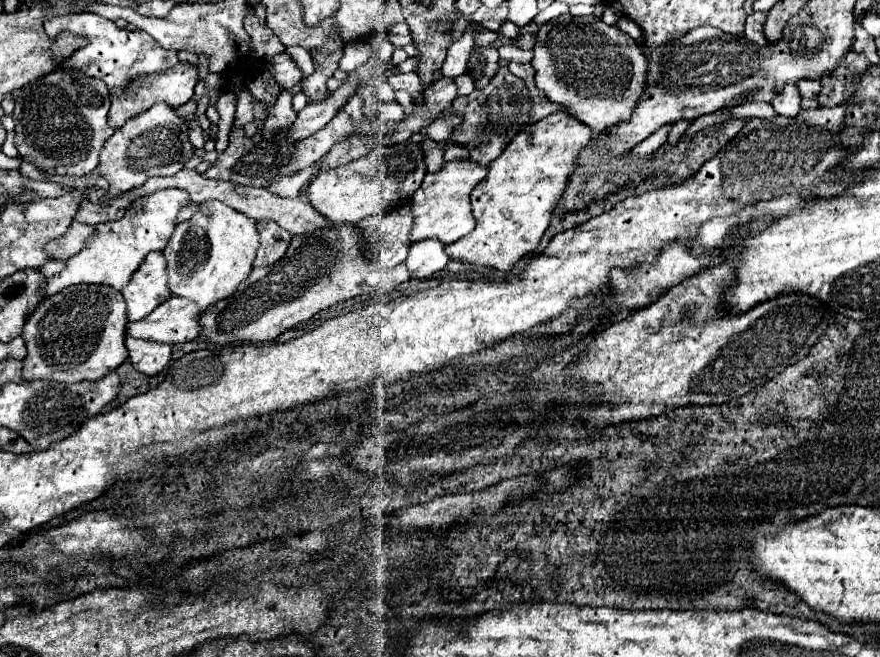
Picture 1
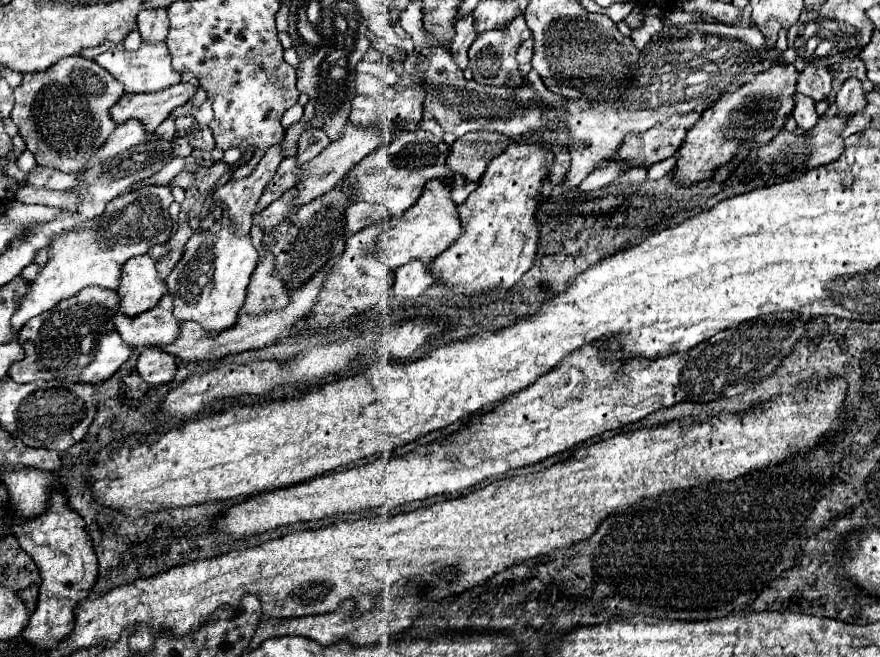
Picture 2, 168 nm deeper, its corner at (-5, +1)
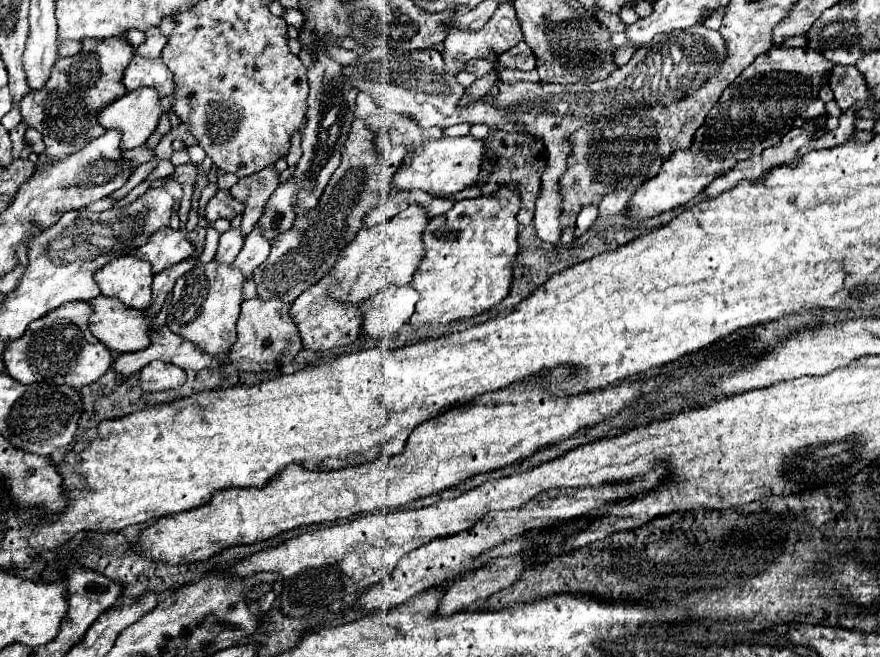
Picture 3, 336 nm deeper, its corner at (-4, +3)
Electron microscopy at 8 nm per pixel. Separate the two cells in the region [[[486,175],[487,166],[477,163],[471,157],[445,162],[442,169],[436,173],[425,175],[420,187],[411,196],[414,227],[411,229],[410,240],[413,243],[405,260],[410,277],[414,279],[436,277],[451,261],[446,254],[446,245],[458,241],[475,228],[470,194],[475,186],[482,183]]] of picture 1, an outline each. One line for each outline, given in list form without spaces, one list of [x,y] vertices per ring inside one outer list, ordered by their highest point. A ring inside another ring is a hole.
[[[471,157],[445,162],[436,173],[425,175],[420,187],[411,196],[414,227],[411,229],[410,240],[415,242],[437,237],[442,244],[448,245],[471,233],[475,228],[475,217],[471,209],[470,194],[486,175],[487,166],[477,163]]]
[[[437,237],[413,242],[405,260],[410,277],[414,279],[436,277],[451,261],[445,249],[446,245]]]

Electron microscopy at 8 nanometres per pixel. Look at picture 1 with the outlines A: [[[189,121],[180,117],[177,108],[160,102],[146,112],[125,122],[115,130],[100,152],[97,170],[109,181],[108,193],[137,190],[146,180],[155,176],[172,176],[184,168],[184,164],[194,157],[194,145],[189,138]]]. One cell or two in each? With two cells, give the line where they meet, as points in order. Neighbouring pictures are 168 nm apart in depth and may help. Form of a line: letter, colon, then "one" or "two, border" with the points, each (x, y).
A: one

